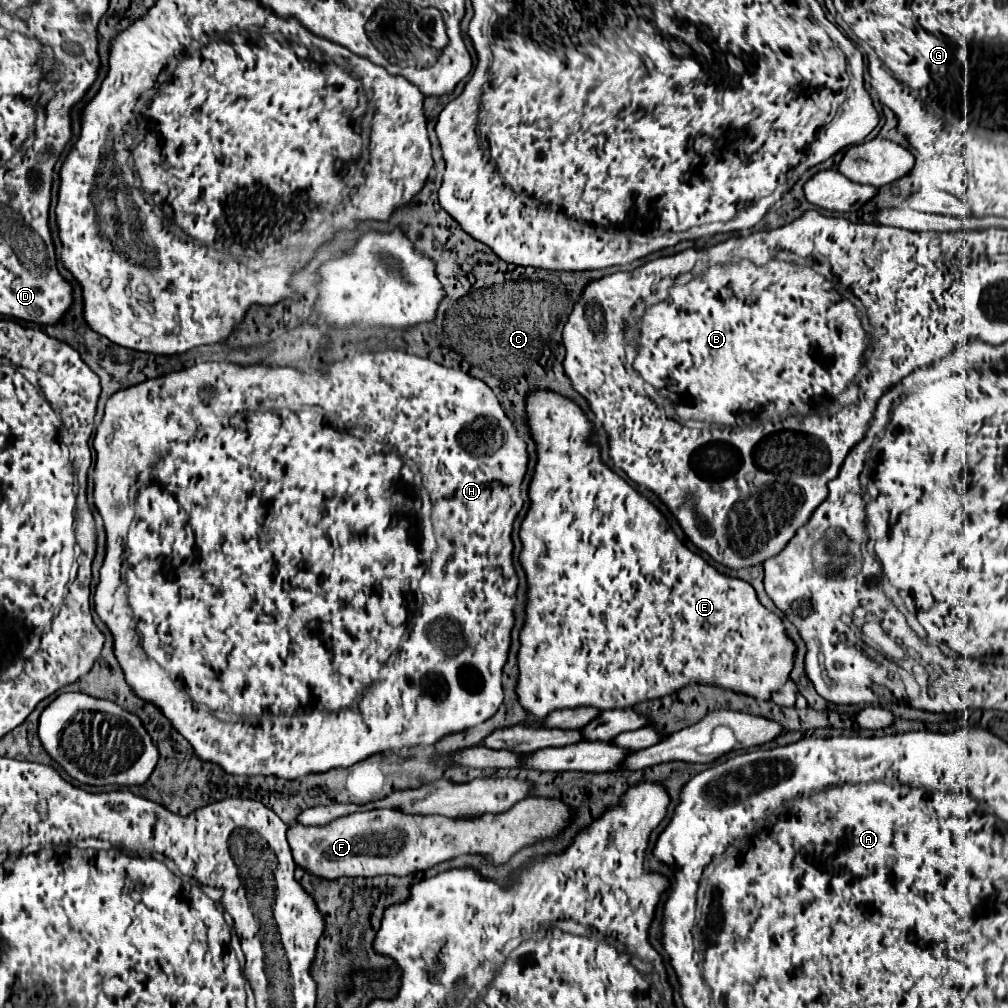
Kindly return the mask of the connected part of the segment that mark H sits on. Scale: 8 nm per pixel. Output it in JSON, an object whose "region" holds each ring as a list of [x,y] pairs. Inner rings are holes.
{"region":[[[386,350],[386,352],[372,352],[372,354],[354,354],[354,356],[350,356],[350,358],[344,358],[344,360],[342,360],[342,362],[334,362],[334,364],[332,364],[332,366],[328,366],[328,368],[320,368],[320,370],[314,370],[314,372],[310,372],[310,374],[304,374],[304,372],[298,372],[298,370],[294,370],[294,368],[288,368],[288,366],[284,366],[284,368],[274,368],[274,366],[268,366],[268,368],[266,368],[266,366],[258,366],[258,364],[256,364],[256,366],[246,366],[246,368],[244,368],[244,366],[236,366],[236,364],[222,364],[222,362],[206,362],[206,364],[198,364],[198,366],[192,366],[192,368],[188,368],[188,370],[180,370],[180,372],[170,372],[170,374],[166,374],[166,376],[160,376],[160,378],[152,378],[152,380],[146,380],[146,382],[142,382],[142,384],[136,384],[136,386],[132,386],[132,388],[124,388],[124,390],[120,390],[120,392],[116,392],[116,394],[112,394],[112,396],[110,396],[110,398],[108,398],[108,402],[106,402],[106,410],[104,410],[104,418],[102,418],[102,424],[100,424],[100,426],[98,426],[98,430],[96,430],[96,436],[94,436],[94,450],[96,450],[96,466],[94,466],[94,504],[96,504],[96,508],[98,508],[98,510],[100,510],[100,514],[102,514],[102,518],[104,518],[104,526],[106,526],[106,538],[108,538],[108,546],[106,546],[106,558],[104,558],[104,561],[103,561],[103,565],[102,565],[102,567],[101,567],[101,569],[100,569],[100,580],[99,580],[99,582],[98,582],[98,588],[96,588],[96,590],[95,590],[95,593],[94,593],[94,609],[95,609],[95,611],[96,611],[96,613],[97,613],[97,614],[98,614],[98,616],[99,616],[99,617],[100,617],[100,618],[102,618],[102,620],[104,620],[104,622],[106,622],[106,624],[108,624],[108,628],[110,628],[110,632],[112,632],[112,634],[114,634],[114,642],[116,642],[116,658],[118,658],[118,664],[120,664],[120,666],[126,666],[126,672],[124,672],[124,676],[126,676],[126,682],[128,682],[128,684],[130,684],[130,686],[132,686],[132,688],[134,688],[134,692],[136,692],[136,694],[138,694],[138,696],[140,696],[140,698],[142,698],[142,700],[148,700],[148,702],[152,702],[152,704],[156,704],[156,706],[158,706],[158,708],[160,708],[160,710],[162,710],[162,712],[164,712],[164,716],[166,716],[166,718],[170,718],[170,722],[172,722],[172,724],[174,724],[174,728],[176,728],[176,730],[180,730],[180,734],[182,734],[182,736],[186,736],[186,740],[190,740],[190,744],[192,744],[192,748],[194,748],[194,752],[196,752],[196,754],[198,754],[198,756],[200,756],[200,758],[202,758],[202,760],[206,760],[206,762],[214,762],[214,764],[220,764],[220,766],[222,766],[222,768],[224,768],[224,770],[226,770],[226,772],[228,772],[228,774],[250,774],[250,776],[254,776],[254,774],[264,774],[264,776],[270,776],[270,775],[274,775],[274,776],[278,776],[278,778],[288,778],[288,780],[294,780],[294,778],[302,778],[302,776],[306,776],[306,774],[310,774],[310,773],[324,773],[324,772],[326,772],[326,771],[328,771],[328,770],[330,770],[330,768],[348,768],[348,766],[352,766],[352,764],[356,764],[356,762],[360,762],[360,760],[364,760],[364,758],[368,758],[368,756],[372,756],[372,754],[376,754],[376,752],[384,752],[384,750],[390,750],[390,748],[404,748],[404,746],[416,746],[416,744],[434,744],[434,742],[436,742],[436,740],[440,740],[440,738],[442,738],[442,736],[446,736],[446,734],[450,734],[450,732],[460,732],[460,730],[466,730],[466,728],[470,728],[470,726],[476,726],[476,724],[480,724],[480,722],[484,722],[484,720],[488,720],[488,718],[490,718],[490,716],[494,716],[494,714],[496,714],[496,710],[498,710],[498,708],[500,708],[500,704],[502,704],[502,700],[504,700],[504,690],[502,690],[502,668],[504,668],[504,664],[506,664],[506,660],[508,660],[508,652],[510,652],[510,642],[512,642],[512,640],[510,640],[510,634],[512,634],[512,628],[514,628],[514,622],[516,622],[516,618],[514,618],[514,608],[516,608],[516,590],[518,590],[518,574],[516,574],[516,570],[514,570],[514,564],[512,564],[512,550],[514,550],[514,544],[512,544],[512,524],[514,524],[514,520],[516,520],[516,516],[518,516],[518,512],[520,512],[520,510],[522,510],[522,506],[524,506],[524,500],[522,500],[522,494],[520,494],[520,486],[522,486],[522,482],[524,482],[524,476],[526,476],[526,470],[528,470],[528,450],[526,450],[526,442],[524,442],[524,440],[522,440],[522,438],[520,438],[520,436],[518,436],[518,430],[516,430],[516,426],[514,426],[514,422],[512,422],[512,420],[510,420],[510,418],[508,418],[508,416],[506,416],[506,414],[504,414],[504,412],[502,412],[502,408],[500,408],[500,402],[498,402],[498,398],[496,398],[496,396],[494,396],[494,392],[492,392],[492,390],[490,390],[490,388],[488,388],[488,386],[486,386],[486,384],[484,384],[484,382],[482,382],[482,380],[476,380],[476,378],[470,378],[470,376],[466,376],[466,374],[462,374],[462,372],[458,372],[458,370],[454,370],[454,368],[444,368],[444,366],[440,366],[440,364],[436,364],[436,362],[432,362],[432,360],[428,360],[428,358],[418,358],[418,356],[412,356],[412,354],[406,354],[406,352],[402,352],[402,350]],[[402,456],[408,456],[408,458],[410,458],[410,459],[406,459],[406,458],[405,458],[405,459],[403,459],[403,461],[404,461],[404,464],[406,464],[406,465],[408,465],[408,466],[409,466],[409,467],[410,467],[410,468],[411,468],[411,469],[413,469],[413,471],[414,471],[414,477],[415,477],[415,479],[414,479],[414,484],[415,484],[415,485],[420,485],[420,491],[419,491],[419,497],[420,497],[420,499],[421,499],[421,501],[422,501],[422,507],[421,507],[421,510],[420,510],[420,500],[418,500],[418,496],[394,496],[394,490],[396,490],[396,488],[394,488],[394,486],[396,486],[396,482],[398,482],[398,480],[400,480],[400,478],[402,478],[402,466],[404,466],[404,464],[402,464]],[[130,492],[132,492],[132,496],[134,496],[134,508],[136,508],[136,516],[134,516],[134,508],[132,508],[132,506],[130,506]],[[418,522],[420,522],[420,524],[421,524],[421,543],[420,543],[420,545],[427,545],[427,546],[429,546],[429,548],[430,548],[430,547],[431,547],[431,545],[430,545],[430,542],[433,542],[433,541],[434,541],[434,540],[435,540],[435,537],[436,537],[436,544],[438,544],[438,546],[436,546],[436,552],[434,552],[434,556],[432,556],[432,564],[430,564],[430,568],[428,568],[428,574],[426,574],[426,576],[428,576],[428,578],[426,578],[426,600],[424,600],[424,596],[422,596],[422,594],[418,594],[418,580],[420,580],[420,578],[422,578],[422,574],[424,574],[424,570],[422,570],[422,568],[424,568],[424,566],[422,566],[422,554],[420,554],[420,550],[418,550],[418,534],[420,534],[420,524],[418,524]],[[124,540],[126,540],[126,546],[128,546],[128,558],[126,558],[126,562],[128,562],[128,564],[126,564],[126,582],[128,582],[128,586],[126,586],[126,584],[124,584],[124,576],[122,576],[122,562],[124,562]]]}

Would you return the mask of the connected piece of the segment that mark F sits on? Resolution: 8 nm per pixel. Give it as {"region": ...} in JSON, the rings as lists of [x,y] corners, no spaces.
{"region":[[[530,796],[516,802],[502,814],[472,820],[412,816],[396,810],[356,812],[334,820],[328,826],[294,824],[288,828],[288,842],[298,866],[308,868],[316,876],[324,876],[328,880],[340,876],[408,876],[416,870],[428,870],[432,864],[456,858],[460,854],[488,854],[494,864],[502,864],[536,838],[554,836],[568,824],[568,820],[570,812],[564,804],[552,804],[552,800]]]}

